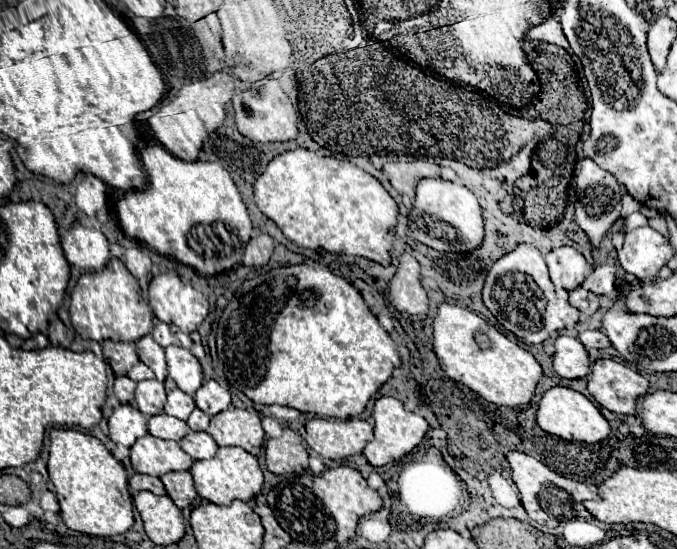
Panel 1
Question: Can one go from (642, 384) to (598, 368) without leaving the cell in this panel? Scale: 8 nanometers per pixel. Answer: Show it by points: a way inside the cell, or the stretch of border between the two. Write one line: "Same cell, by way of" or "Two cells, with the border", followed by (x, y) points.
Same cell, by way of (621, 370)

